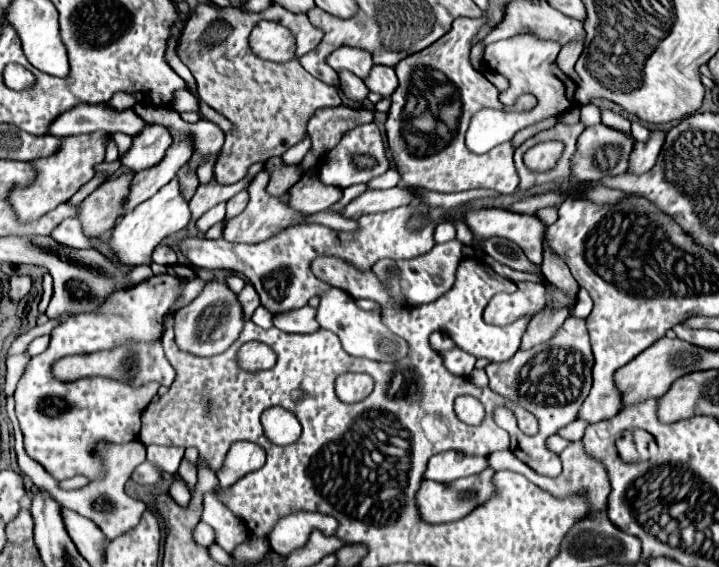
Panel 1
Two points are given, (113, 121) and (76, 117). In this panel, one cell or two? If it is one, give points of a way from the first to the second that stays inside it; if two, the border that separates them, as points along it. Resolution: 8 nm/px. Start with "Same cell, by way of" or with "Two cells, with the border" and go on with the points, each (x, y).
Same cell, by way of (76, 115)

